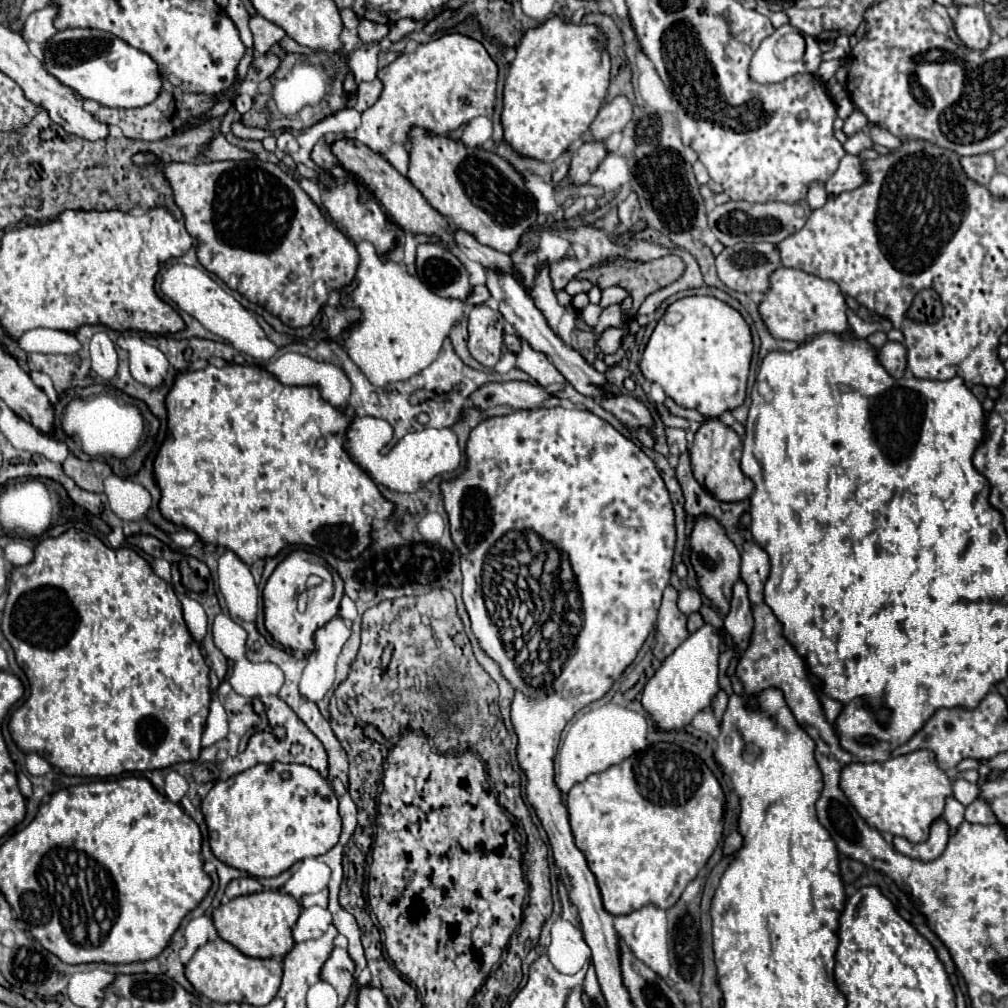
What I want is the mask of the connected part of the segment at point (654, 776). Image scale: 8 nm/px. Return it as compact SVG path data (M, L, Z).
M653 743L623 763L577 783L567 795L569 823L575 845L583 851L589 869L597 877L603 907L611 915L623 915L647 903L663 909L675 905L723 835L723 805L725 795L711 769L701 757L675 743Z

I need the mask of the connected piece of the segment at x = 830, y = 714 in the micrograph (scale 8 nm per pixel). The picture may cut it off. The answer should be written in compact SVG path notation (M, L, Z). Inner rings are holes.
M821 695L821 703L823 703L823 711L825 711L825 715L827 715L827 721L833 725L833 723L835 723L835 717L837 717L839 711L841 711L841 703L837 703L837 701L833 701L833 699L827 699L827 697L823 697L823 695Z

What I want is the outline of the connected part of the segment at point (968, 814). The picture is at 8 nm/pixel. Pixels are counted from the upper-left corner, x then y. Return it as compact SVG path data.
M975 799L965 809L965 821L969 821L969 823L995 823L997 819L991 815L987 803L983 803L981 799Z

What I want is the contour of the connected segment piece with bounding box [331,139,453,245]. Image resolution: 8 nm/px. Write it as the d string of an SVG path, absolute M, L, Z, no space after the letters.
M339 139L331 143L331 151L337 157L337 161L351 171L359 181L363 181L381 201L383 209L387 209L389 217L399 223L399 227L403 231L411 231L411 233L425 233L425 235L435 235L439 237L443 243L453 245L453 235L451 235L451 227L447 223L447 219L443 215L439 215L429 203L427 199L411 185L411 181L407 177L403 177L397 169L391 167L391 163L387 159L383 159L379 153L371 151L367 145L359 143L357 139Z

